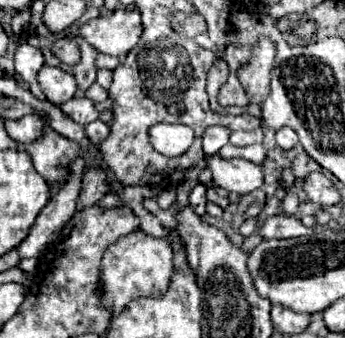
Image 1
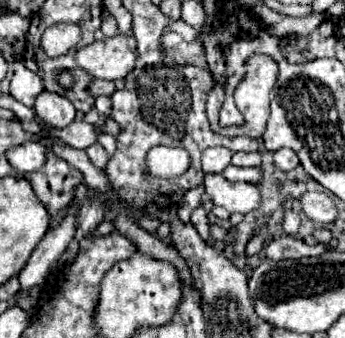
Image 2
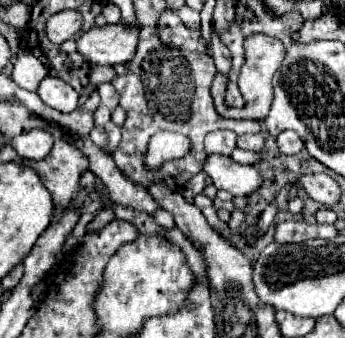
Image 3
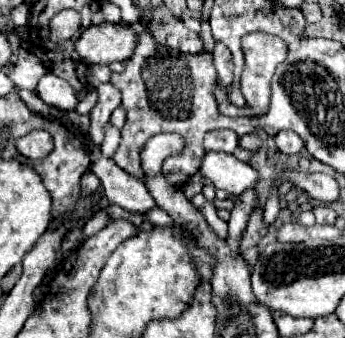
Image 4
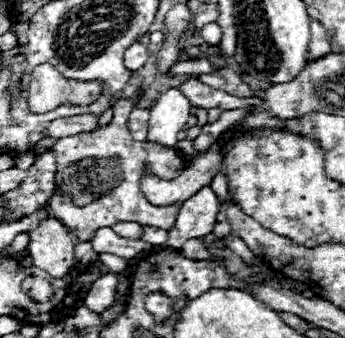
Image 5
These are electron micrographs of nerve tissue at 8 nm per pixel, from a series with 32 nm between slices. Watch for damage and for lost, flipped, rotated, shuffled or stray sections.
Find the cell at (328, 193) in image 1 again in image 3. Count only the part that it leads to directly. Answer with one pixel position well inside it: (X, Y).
(320, 187)

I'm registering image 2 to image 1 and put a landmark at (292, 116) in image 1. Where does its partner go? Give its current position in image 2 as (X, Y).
(292, 137)

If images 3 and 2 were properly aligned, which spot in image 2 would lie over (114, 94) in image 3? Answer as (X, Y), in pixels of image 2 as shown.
(110, 108)

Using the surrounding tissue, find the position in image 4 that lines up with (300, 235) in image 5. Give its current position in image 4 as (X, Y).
(96, 291)

